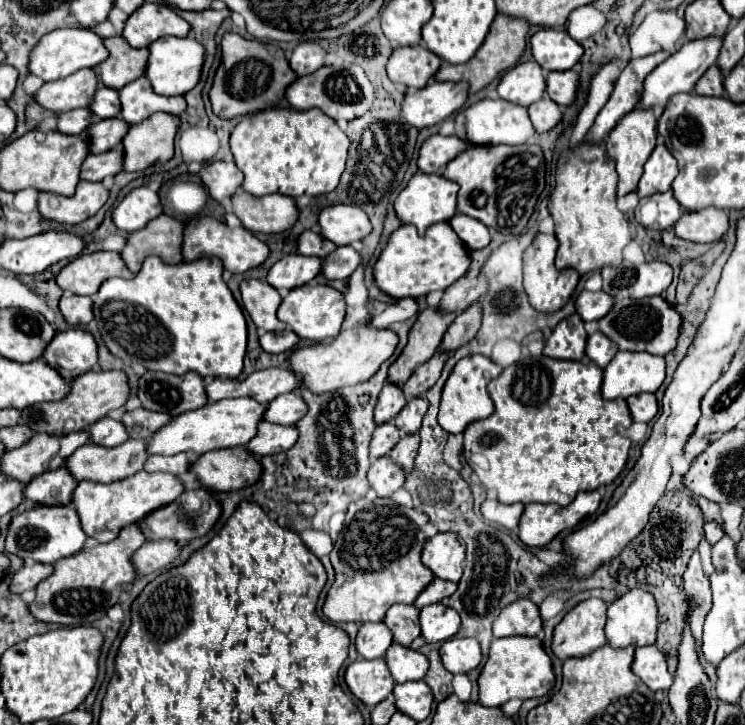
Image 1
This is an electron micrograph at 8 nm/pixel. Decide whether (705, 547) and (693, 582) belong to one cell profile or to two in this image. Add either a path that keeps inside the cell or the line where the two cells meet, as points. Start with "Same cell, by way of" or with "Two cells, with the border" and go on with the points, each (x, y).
Two cells, with the border (697, 549), (700, 553), (700, 558), (702, 561), (704, 572), (706, 573), (706, 576), (709, 577)

